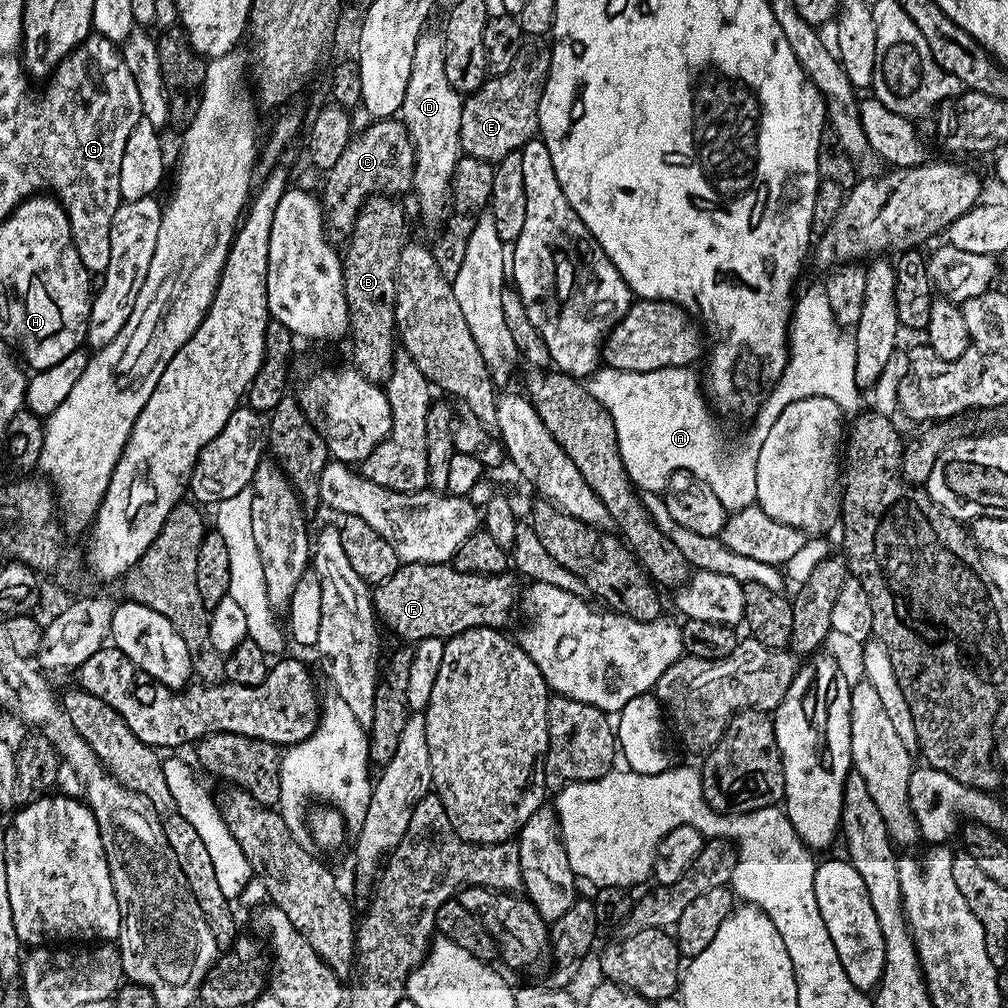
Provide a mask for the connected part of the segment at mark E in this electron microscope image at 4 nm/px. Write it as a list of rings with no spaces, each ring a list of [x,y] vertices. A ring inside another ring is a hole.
[[[526,38],[518,50],[518,58],[514,58],[514,66],[510,66],[506,74],[485,79],[483,86],[464,100],[462,130],[460,131],[460,151],[463,155],[497,162],[511,151],[523,148],[526,142],[537,139],[540,130],[538,102],[542,98],[542,90],[548,77],[551,61],[552,49],[547,39]]]

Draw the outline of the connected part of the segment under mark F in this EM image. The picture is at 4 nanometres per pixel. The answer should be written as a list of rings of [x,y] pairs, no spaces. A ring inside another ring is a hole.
[[[406,564],[389,580],[371,589],[374,616],[404,642],[419,642],[439,636],[457,636],[471,628],[499,628],[512,620],[516,599],[521,599],[522,584],[511,571],[497,576],[466,574],[447,564]]]

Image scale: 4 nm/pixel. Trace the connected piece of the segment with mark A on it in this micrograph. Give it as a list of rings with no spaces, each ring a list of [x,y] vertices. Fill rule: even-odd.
[[[820,286],[808,289],[801,300],[799,297],[790,326],[790,355],[784,374],[763,397],[755,413],[756,425],[749,430],[748,437],[737,448],[731,448],[724,441],[715,418],[708,413],[710,404],[702,391],[701,377],[699,380],[692,371],[691,367],[686,367],[663,368],[649,372],[623,372],[604,366],[587,377],[588,393],[610,414],[624,469],[641,493],[663,493],[668,487],[668,480],[675,472],[688,472],[697,480],[706,482],[706,486],[710,486],[710,490],[718,494],[718,502],[722,502],[724,508],[735,512],[751,508],[756,504],[756,463],[760,447],[762,442],[766,442],[766,434],[770,434],[770,426],[778,422],[778,414],[782,414],[782,410],[786,410],[790,402],[798,402],[811,396],[825,396],[830,398],[830,402],[838,402],[838,406],[845,414],[855,413],[861,407],[859,404],[862,392],[856,387],[856,341],[851,335],[845,334],[837,324],[834,310],[830,306],[830,298]]]

